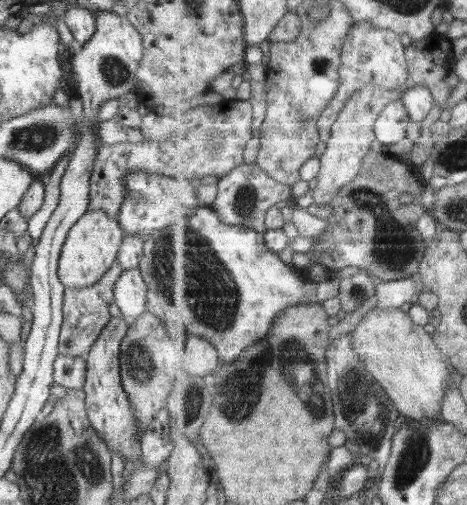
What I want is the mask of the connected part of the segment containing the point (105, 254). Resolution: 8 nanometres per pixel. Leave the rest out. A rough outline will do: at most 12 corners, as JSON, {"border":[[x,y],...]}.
{"border":[[87,211],[57,270],[68,289],[97,284],[116,261],[121,229]]}

